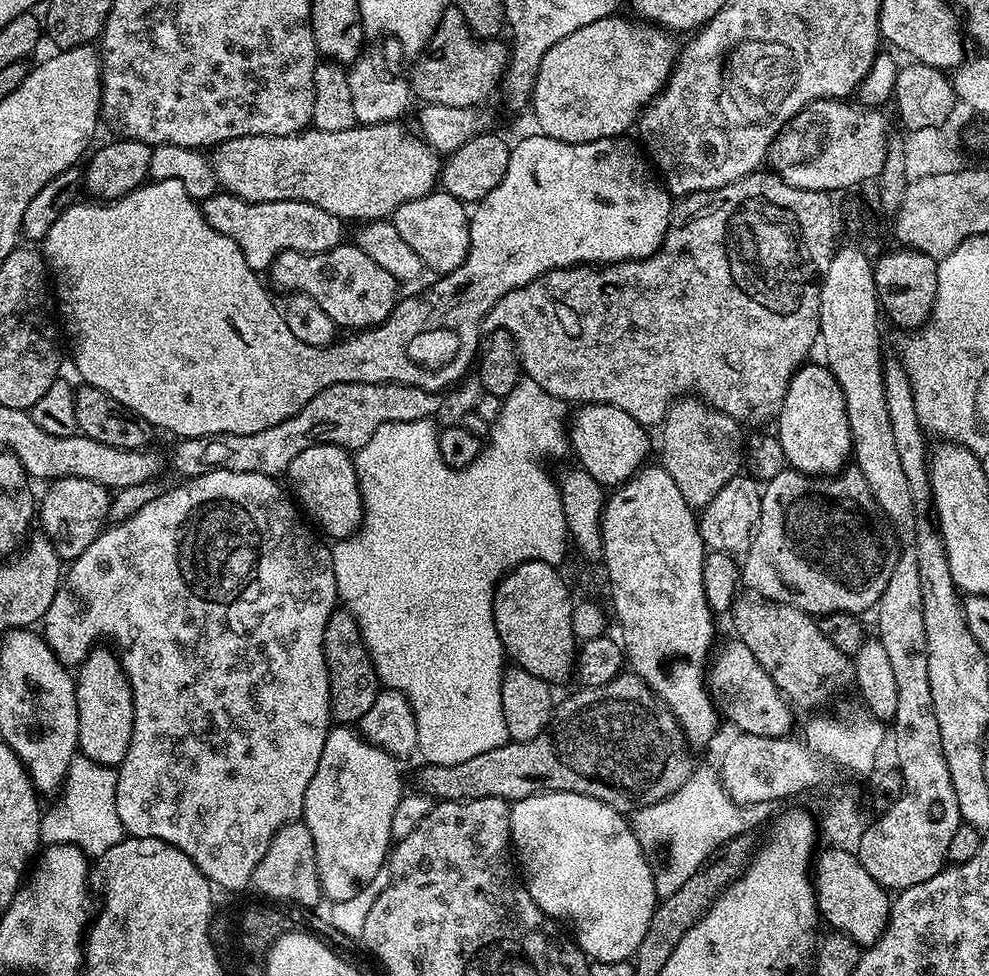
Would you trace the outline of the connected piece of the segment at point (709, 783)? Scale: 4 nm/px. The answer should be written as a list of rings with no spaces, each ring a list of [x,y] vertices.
[[[700,763],[693,769],[690,779],[661,803],[640,807],[629,815],[632,833],[645,851],[666,848],[666,870],[655,875],[655,892],[659,899],[670,897],[699,872],[729,840],[751,833],[760,824],[767,825],[783,811],[779,800],[748,804],[734,803],[721,781],[719,767]]]

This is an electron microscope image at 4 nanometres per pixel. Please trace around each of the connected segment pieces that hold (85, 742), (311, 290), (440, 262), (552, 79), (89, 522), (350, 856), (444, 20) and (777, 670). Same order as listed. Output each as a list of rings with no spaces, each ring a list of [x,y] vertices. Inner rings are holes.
[[[104,647],[93,648],[74,676],[80,739],[78,746],[94,762],[119,766],[126,758],[126,750],[130,750],[130,738],[134,730],[134,702],[132,687],[119,655],[111,647]]]
[[[342,242],[325,252],[283,252],[271,264],[270,274],[283,290],[305,292],[314,298],[341,329],[363,330],[381,324],[398,303],[398,281],[352,242]]]
[[[434,190],[422,198],[414,198],[410,202],[402,202],[390,219],[392,225],[402,234],[402,238],[414,254],[432,274],[443,274],[458,270],[462,262],[466,262],[466,254],[470,250],[470,212],[465,201],[454,198],[449,192]]]
[[[613,14],[598,22],[590,22],[546,50],[538,66],[530,101],[531,111],[536,111],[536,124],[540,127],[537,129],[543,135],[567,144],[619,137],[631,124],[633,127],[637,123],[640,113],[664,91],[668,74],[676,64],[677,37],[669,29],[639,18],[627,20],[620,15]]]
[[[67,476],[61,480],[53,480],[38,500],[38,524],[42,527],[43,535],[54,546],[61,561],[71,562],[77,560],[100,537],[109,523],[108,511],[112,498],[109,489],[103,488],[98,482],[90,482],[86,478]]]
[[[352,726],[329,727],[328,737],[322,746],[322,758],[318,758],[318,770],[310,778],[304,799],[302,822],[314,838],[316,865],[320,879],[320,891],[329,901],[352,900],[374,877],[381,875],[393,847],[392,823],[404,784],[400,781],[397,757],[365,740]]]
[[[455,6],[448,7],[442,14],[434,34],[424,45],[422,51],[415,57],[416,65],[410,72],[410,87],[417,97],[421,96],[424,104],[437,104],[438,106],[462,106],[463,108],[474,108],[483,105],[483,100],[491,92],[495,93],[500,87],[500,79],[508,68],[510,59],[510,48],[507,43],[503,44],[500,38],[481,38],[475,36],[462,18],[462,10]]]
[[[744,594],[732,605],[731,619],[736,619],[735,635],[746,642],[750,654],[758,658],[762,670],[774,678],[778,690],[797,709],[820,710],[847,684],[854,680],[854,660],[846,655],[826,634],[822,634],[817,617],[795,608],[793,604],[779,604],[755,594]],[[800,707],[800,708],[799,708]]]

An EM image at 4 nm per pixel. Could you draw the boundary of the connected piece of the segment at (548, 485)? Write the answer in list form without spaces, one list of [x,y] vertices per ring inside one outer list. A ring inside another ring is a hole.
[[[521,378],[518,383],[514,386],[514,390],[510,390],[508,396],[503,397],[500,405],[500,412],[497,414],[495,420],[491,421],[491,432],[489,433],[486,443],[481,447],[478,458],[474,458],[474,462],[470,462],[465,468],[452,468],[442,458],[440,453],[440,442],[439,439],[434,435],[434,428],[432,432],[431,419],[427,420],[415,420],[414,422],[386,422],[382,426],[378,426],[378,430],[374,430],[374,438],[370,438],[370,442],[366,442],[366,446],[362,446],[354,456],[355,468],[357,478],[360,483],[360,493],[363,496],[363,523],[360,525],[358,531],[348,537],[348,539],[337,539],[335,543],[331,545],[332,550],[332,565],[334,566],[334,578],[336,579],[336,594],[339,603],[343,607],[347,608],[348,613],[356,619],[358,626],[360,627],[360,633],[364,639],[364,645],[368,647],[368,653],[372,659],[372,665],[376,668],[376,677],[380,679],[381,685],[384,688],[393,688],[395,692],[401,692],[406,694],[406,698],[410,702],[410,706],[414,710],[414,718],[418,722],[418,752],[419,755],[424,755],[423,758],[427,763],[430,764],[457,764],[458,762],[466,762],[470,758],[478,758],[478,754],[486,754],[486,750],[494,750],[498,746],[509,743],[510,737],[506,730],[506,722],[504,721],[504,715],[502,714],[502,678],[506,671],[506,653],[502,642],[500,641],[500,635],[496,629],[496,623],[494,622],[494,610],[492,609],[492,603],[496,597],[496,585],[508,575],[512,569],[517,568],[520,564],[525,564],[527,560],[541,560],[547,564],[555,564],[557,566],[563,565],[564,551],[570,548],[568,527],[566,526],[566,518],[564,517],[564,511],[562,510],[562,498],[560,497],[560,490],[555,479],[552,480],[548,477],[548,472],[543,468],[540,463],[543,462],[547,456],[564,456],[569,455],[570,452],[570,432],[566,425],[570,420],[570,408],[565,401],[559,400],[558,398],[551,396],[542,390],[542,386],[538,386],[538,382],[527,378]]]

